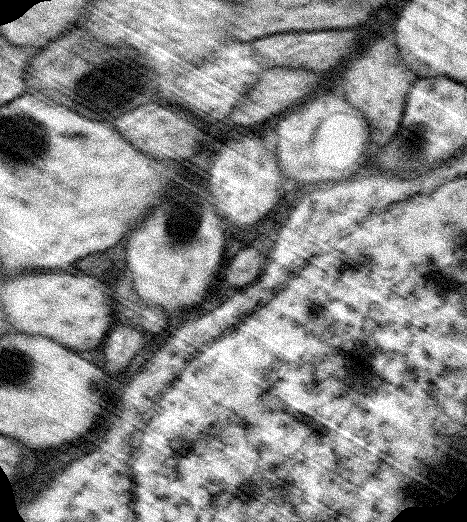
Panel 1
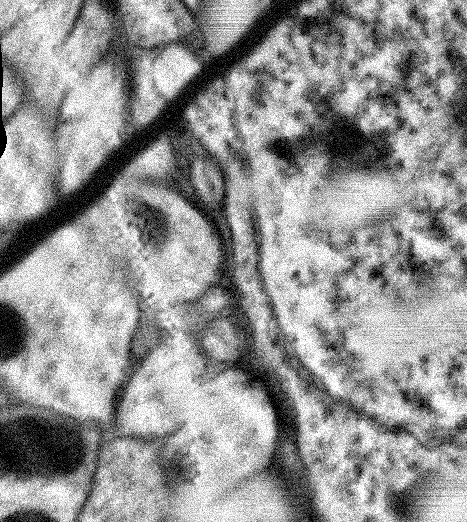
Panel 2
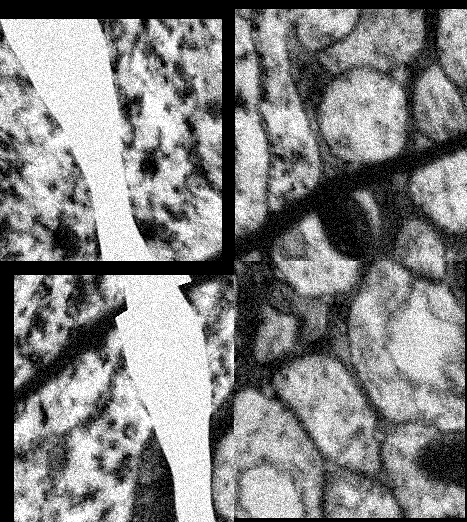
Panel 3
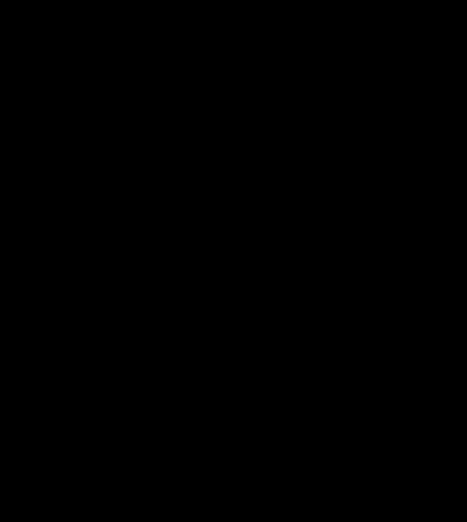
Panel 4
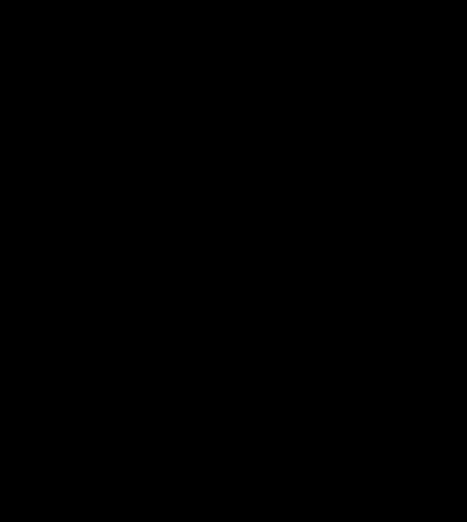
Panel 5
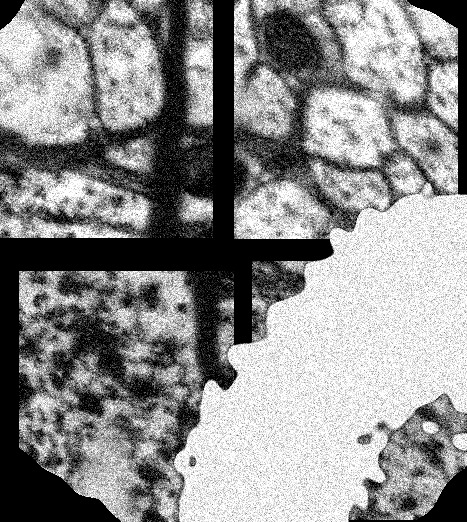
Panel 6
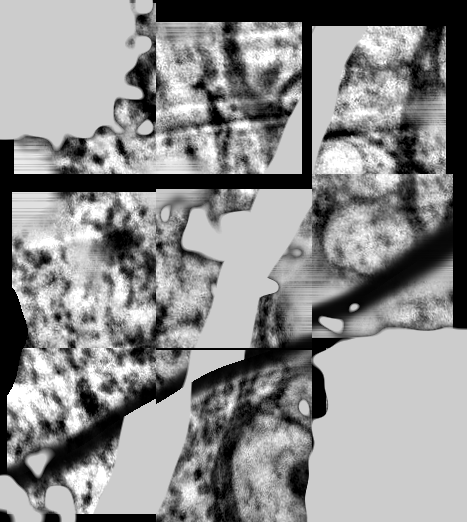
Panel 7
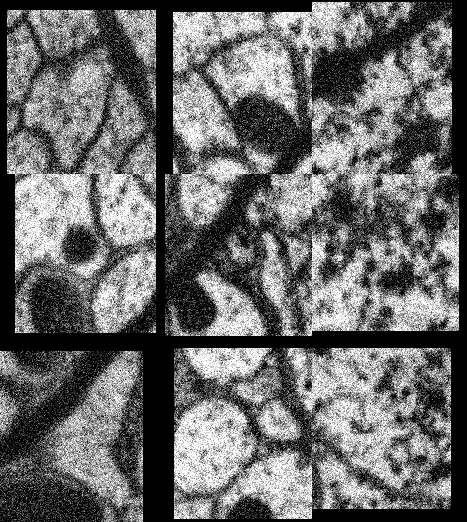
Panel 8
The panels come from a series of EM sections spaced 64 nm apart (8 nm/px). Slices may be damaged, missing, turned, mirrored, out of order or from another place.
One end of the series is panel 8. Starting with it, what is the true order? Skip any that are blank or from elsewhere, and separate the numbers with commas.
8, 2, 1, 7, 6, 3

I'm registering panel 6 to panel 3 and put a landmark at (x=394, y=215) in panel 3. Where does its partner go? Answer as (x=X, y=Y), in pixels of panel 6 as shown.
(x=270, y=140)

